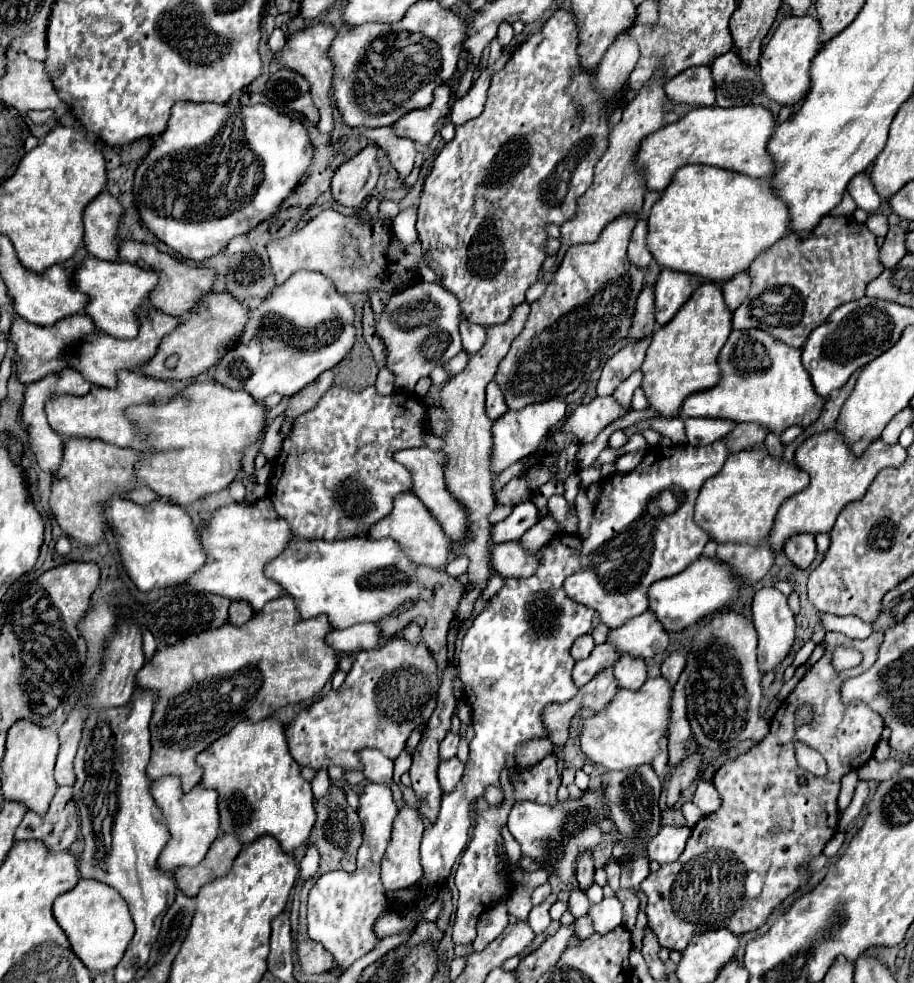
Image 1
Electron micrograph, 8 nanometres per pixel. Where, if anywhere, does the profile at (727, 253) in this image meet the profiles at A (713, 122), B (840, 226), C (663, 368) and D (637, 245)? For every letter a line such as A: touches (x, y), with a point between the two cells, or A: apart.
A: touches (717, 167)
B: touches (767, 250)
C: touches (711, 282)
D: touches (645, 240)

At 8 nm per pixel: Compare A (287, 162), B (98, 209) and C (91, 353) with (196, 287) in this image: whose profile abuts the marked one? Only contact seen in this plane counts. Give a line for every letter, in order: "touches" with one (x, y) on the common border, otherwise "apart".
A: touches (185, 259)
B: touches (118, 248)
C: touches (163, 311)

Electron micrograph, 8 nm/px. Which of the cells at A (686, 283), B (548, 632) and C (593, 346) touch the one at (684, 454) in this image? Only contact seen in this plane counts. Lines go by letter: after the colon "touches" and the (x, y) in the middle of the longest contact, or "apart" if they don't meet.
A: apart
B: touches (570, 575)
C: apart

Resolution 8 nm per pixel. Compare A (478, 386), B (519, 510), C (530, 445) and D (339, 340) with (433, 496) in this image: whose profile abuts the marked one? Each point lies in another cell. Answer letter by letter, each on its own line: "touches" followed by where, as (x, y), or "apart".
A: touches (454, 498)
B: apart
C: apart
D: apart

